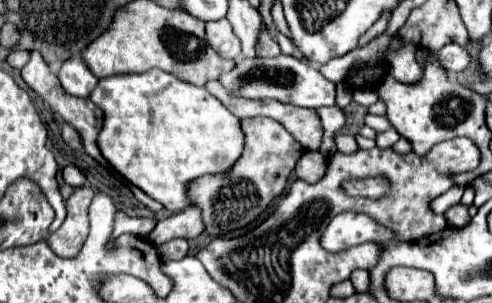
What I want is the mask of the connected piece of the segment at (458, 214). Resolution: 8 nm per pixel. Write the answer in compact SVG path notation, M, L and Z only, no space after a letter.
M455 205L453 209L449 209L449 211L445 213L445 219L447 219L449 223L453 223L455 227L467 225L467 221L471 221L471 217L469 217L465 205Z

